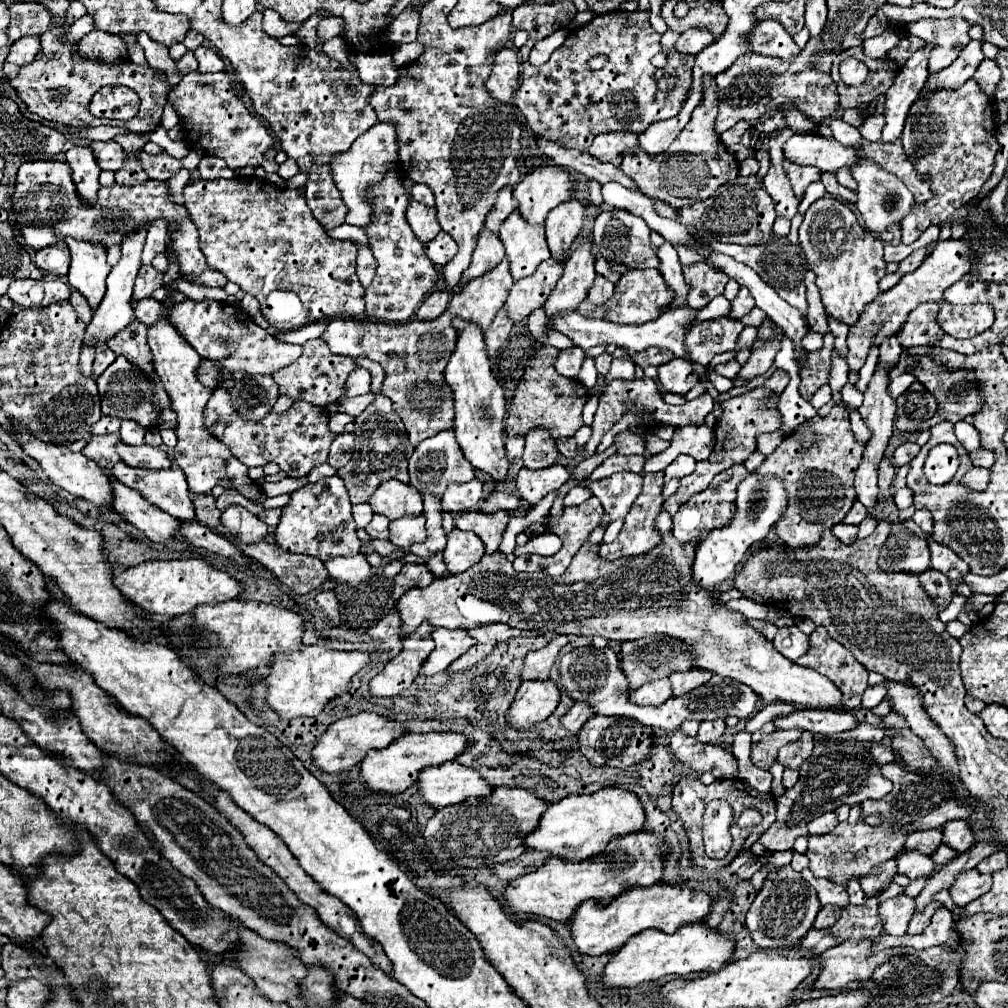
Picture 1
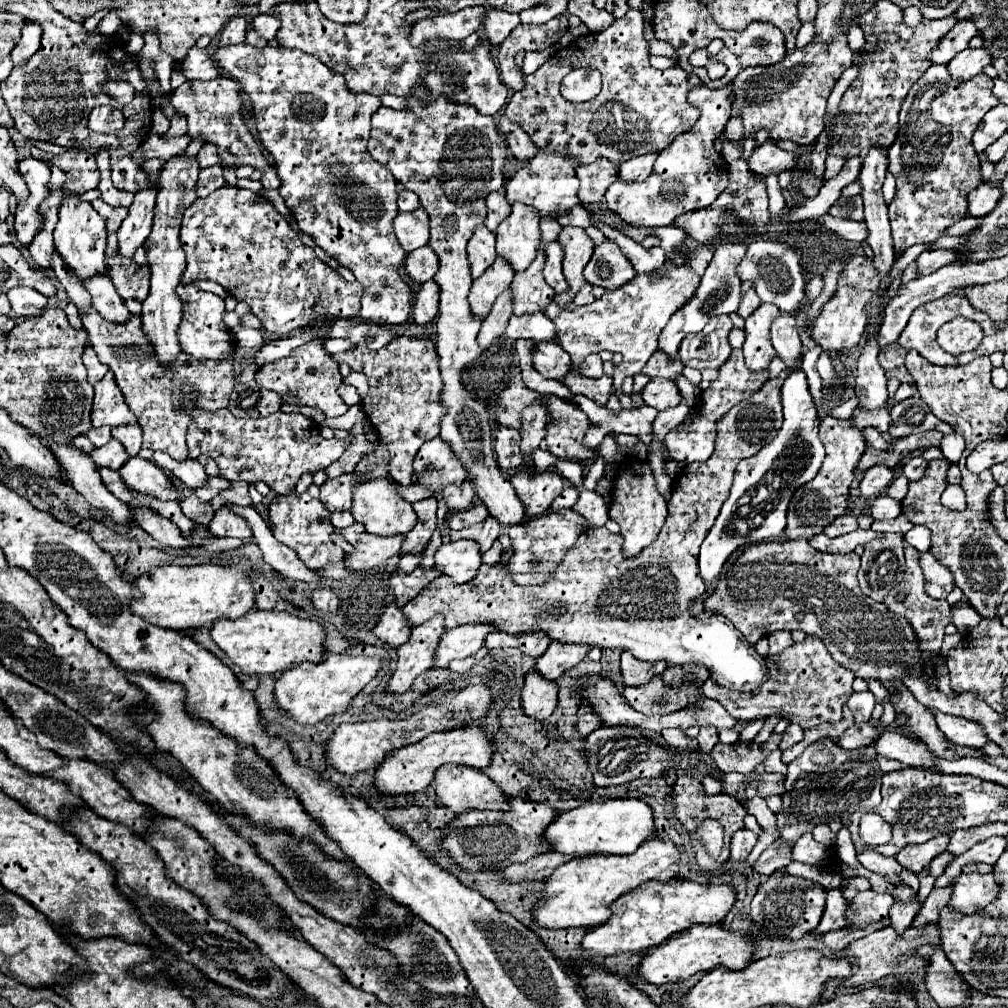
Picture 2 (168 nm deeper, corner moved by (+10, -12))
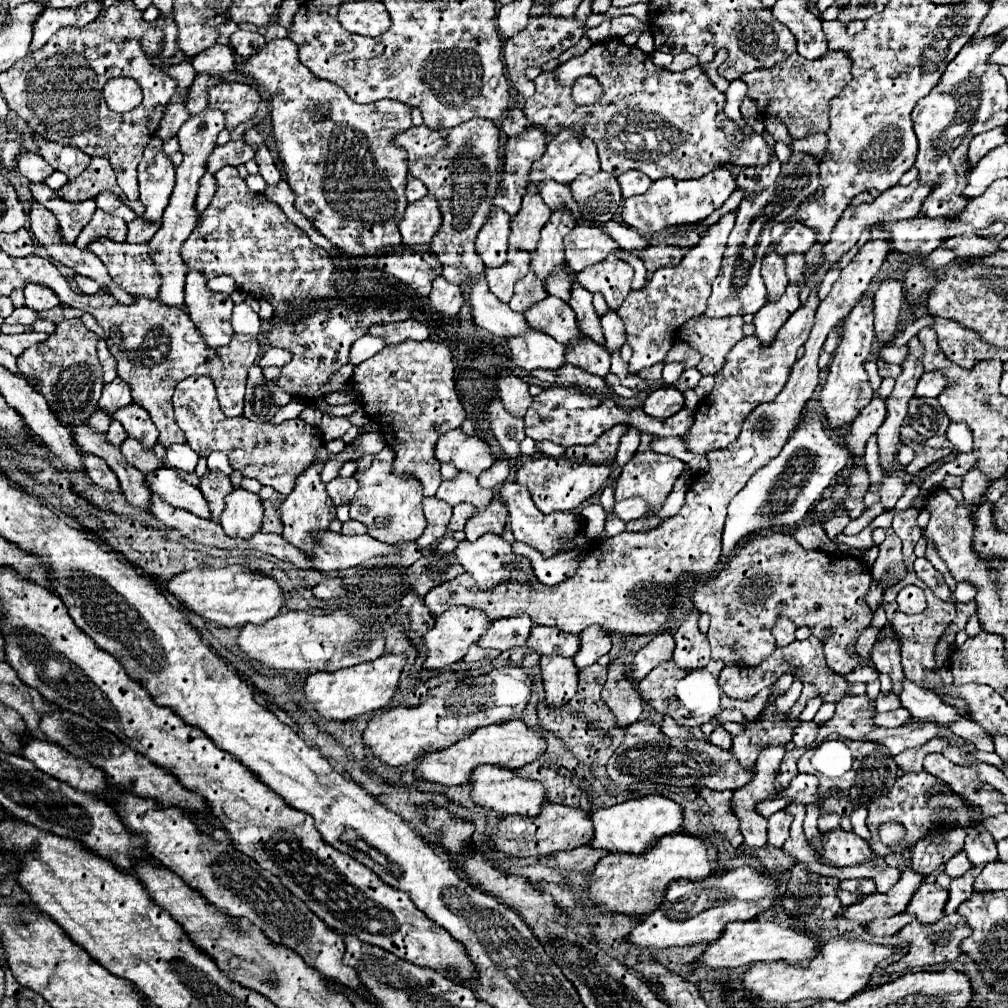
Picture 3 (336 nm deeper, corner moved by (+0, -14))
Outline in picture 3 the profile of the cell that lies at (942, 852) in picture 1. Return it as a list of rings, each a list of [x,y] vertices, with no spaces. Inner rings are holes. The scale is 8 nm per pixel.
[[[958,852],[956,856],[952,856],[952,858],[946,862],[944,872],[946,872],[950,878],[958,878],[958,876],[964,876],[970,868],[972,868],[972,862],[966,858],[966,852]]]

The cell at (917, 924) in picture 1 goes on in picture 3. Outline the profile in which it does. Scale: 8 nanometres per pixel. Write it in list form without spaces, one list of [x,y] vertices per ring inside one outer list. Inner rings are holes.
[[[974,866],[974,868],[970,868],[964,876],[952,880],[952,884],[950,884],[950,894],[948,894],[948,902],[946,902],[946,906],[944,906],[944,914],[956,912],[958,904],[972,896],[972,884],[974,884],[974,880],[976,880],[976,876],[978,876],[980,872],[982,872],[982,868],[980,868],[980,866]]]

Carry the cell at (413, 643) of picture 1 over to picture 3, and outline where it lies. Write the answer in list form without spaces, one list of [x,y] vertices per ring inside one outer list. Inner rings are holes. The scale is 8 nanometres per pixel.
[[[452,606],[448,608],[444,614],[440,614],[436,618],[434,628],[424,634],[424,646],[426,646],[426,660],[422,664],[424,670],[434,670],[434,668],[446,668],[458,660],[464,658],[464,654],[468,652],[468,646],[474,644],[474,640],[484,634],[484,628],[488,628],[488,624],[492,624],[484,612],[476,610],[476,608],[466,608],[466,606]]]

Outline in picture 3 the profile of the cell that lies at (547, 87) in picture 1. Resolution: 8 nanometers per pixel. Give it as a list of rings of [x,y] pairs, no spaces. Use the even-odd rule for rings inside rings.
[[[618,38],[598,42],[556,70],[542,72],[534,84],[536,94],[524,104],[528,122],[534,128],[542,128],[550,138],[562,130],[588,136],[598,148],[602,170],[614,176],[640,170],[652,180],[664,176],[688,180],[708,174],[718,164],[732,162],[760,168],[770,164],[774,154],[774,146],[760,134],[744,138],[740,126],[724,116],[724,94],[700,66],[684,72],[656,68],[650,54]],[[594,68],[600,68],[598,76],[606,94],[594,104],[578,106],[570,96],[572,84],[578,76],[592,74]]]

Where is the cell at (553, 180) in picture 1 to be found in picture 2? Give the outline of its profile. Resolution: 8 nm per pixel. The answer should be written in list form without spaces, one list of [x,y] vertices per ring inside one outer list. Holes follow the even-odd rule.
[[[538,150],[538,158],[532,158],[508,182],[506,198],[510,204],[522,202],[522,204],[534,206],[540,212],[540,218],[556,218],[558,214],[564,214],[574,204],[580,202],[576,198],[576,190],[578,190],[578,178],[574,174],[576,168],[578,168],[578,162],[574,162],[570,154]]]

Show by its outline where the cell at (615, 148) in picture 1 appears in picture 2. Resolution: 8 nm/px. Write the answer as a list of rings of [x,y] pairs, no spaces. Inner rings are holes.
[[[598,158],[594,164],[578,166],[576,176],[580,180],[578,200],[580,204],[596,204],[604,198],[604,192],[618,180],[618,166],[606,158]]]

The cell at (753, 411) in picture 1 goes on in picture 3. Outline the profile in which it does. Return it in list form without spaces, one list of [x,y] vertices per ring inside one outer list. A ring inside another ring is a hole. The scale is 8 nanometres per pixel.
[[[872,232],[872,238],[858,250],[854,260],[840,272],[838,282],[832,286],[832,292],[820,302],[816,310],[814,328],[804,344],[804,356],[796,360],[790,378],[782,392],[772,400],[756,406],[748,418],[744,420],[740,436],[722,452],[708,452],[708,472],[696,474],[686,492],[686,502],[680,512],[660,526],[642,532],[622,532],[610,538],[600,540],[596,546],[588,550],[584,560],[580,560],[574,576],[566,578],[560,584],[546,586],[542,584],[534,572],[532,562],[526,556],[518,556],[514,560],[514,568],[528,576],[528,582],[506,580],[490,590],[478,590],[472,576],[462,574],[454,580],[448,580],[436,586],[432,592],[424,596],[424,604],[432,616],[440,616],[450,606],[468,606],[482,610],[488,620],[510,618],[528,614],[532,622],[544,626],[558,626],[562,632],[580,634],[588,626],[600,626],[606,634],[622,634],[622,636],[640,636],[640,634],[656,634],[670,622],[670,596],[676,596],[678,582],[686,574],[706,574],[712,576],[720,558],[720,536],[726,520],[728,502],[746,486],[752,472],[764,466],[772,456],[780,452],[784,440],[788,440],[790,430],[796,428],[804,404],[812,398],[814,388],[818,386],[818,354],[826,336],[834,330],[834,326],[848,316],[860,296],[868,290],[870,280],[880,270],[886,254],[890,252],[888,244],[884,244],[882,232]]]

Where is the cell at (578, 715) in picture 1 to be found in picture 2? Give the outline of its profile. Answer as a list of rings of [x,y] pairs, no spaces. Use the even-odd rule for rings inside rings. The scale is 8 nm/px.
[[[582,704],[578,710],[576,726],[578,726],[578,734],[586,736],[586,734],[592,734],[594,730],[598,730],[602,726],[602,720],[598,718],[598,714],[594,714],[594,710],[588,704]]]

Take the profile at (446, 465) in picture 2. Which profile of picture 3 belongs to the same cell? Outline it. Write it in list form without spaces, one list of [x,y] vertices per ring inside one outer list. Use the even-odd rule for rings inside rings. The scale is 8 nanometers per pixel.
[[[456,428],[438,438],[436,460],[440,464],[454,464],[460,472],[468,472],[478,478],[482,470],[492,466],[494,454],[484,440],[466,436],[460,428]]]

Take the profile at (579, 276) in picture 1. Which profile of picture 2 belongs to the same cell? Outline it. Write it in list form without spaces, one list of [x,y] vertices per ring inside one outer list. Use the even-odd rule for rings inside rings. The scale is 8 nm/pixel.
[[[574,226],[562,228],[562,232],[558,236],[558,242],[564,250],[564,276],[566,276],[566,282],[570,284],[568,292],[556,296],[556,302],[560,306],[564,306],[564,304],[572,302],[572,298],[576,296],[580,286],[586,284],[586,280],[582,276],[582,270],[588,264],[588,260],[592,258],[594,242],[586,234],[586,230],[574,228]]]

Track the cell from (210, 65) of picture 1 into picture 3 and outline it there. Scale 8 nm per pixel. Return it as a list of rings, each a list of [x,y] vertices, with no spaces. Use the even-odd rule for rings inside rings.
[[[216,42],[214,46],[200,52],[200,56],[194,56],[192,66],[198,74],[224,76],[234,70],[234,52],[230,46]]]

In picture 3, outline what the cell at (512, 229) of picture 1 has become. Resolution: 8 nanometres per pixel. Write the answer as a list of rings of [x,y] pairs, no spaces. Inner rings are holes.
[[[526,194],[522,200],[520,212],[512,218],[512,232],[510,232],[510,246],[524,248],[530,254],[538,246],[540,230],[550,220],[550,208],[544,204],[540,194]]]

